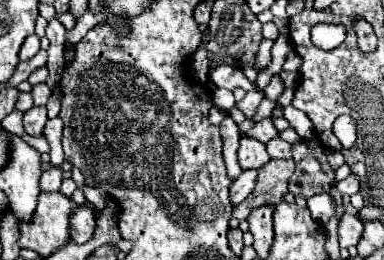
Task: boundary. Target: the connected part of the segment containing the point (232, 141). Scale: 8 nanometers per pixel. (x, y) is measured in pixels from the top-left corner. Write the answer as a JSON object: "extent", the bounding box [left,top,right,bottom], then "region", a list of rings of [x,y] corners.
{"extent":[220,116,242,178],"region":[[[226,116],[224,122],[220,124],[220,136],[222,136],[222,142],[224,142],[224,160],[226,160],[226,168],[228,168],[228,174],[230,178],[238,176],[242,172],[242,168],[238,166],[238,160],[236,160],[236,150],[240,146],[240,130],[236,126],[236,122]]]}

